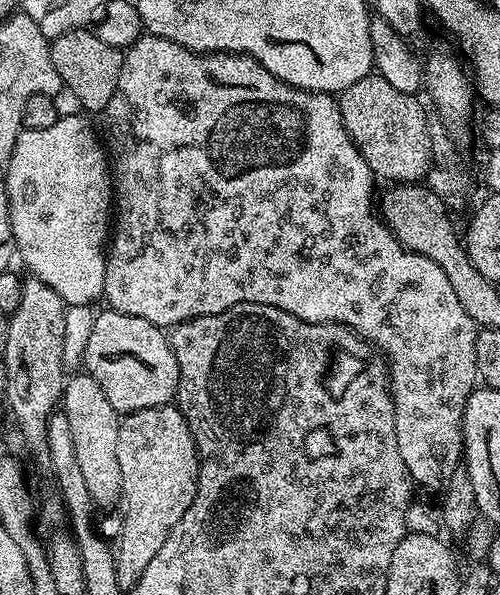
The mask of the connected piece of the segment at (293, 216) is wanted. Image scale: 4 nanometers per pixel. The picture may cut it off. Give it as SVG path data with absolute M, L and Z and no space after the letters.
M142 35L125 50L122 58L122 70L120 71L120 83L116 83L116 91L112 95L112 99L108 99L108 107L101 114L100 120L102 120L103 127L106 128L104 145L108 150L108 168L112 174L112 205L116 210L116 216L112 221L112 236L108 241L106 274L104 275L104 287L102 288L104 301L110 304L107 306L113 312L123 313L124 315L136 315L136 319L148 319L148 323L159 327L173 327L185 321L191 321L193 317L216 315L220 311L228 311L232 307L243 305L244 303L256 303L257 305L276 307L280 311L288 311L288 315L296 315L296 319L304 319L308 323L347 325L362 340L370 342L375 350L381 351L384 354L384 360L388 366L390 396L394 398L396 447L400 447L400 459L404 459L411 478L419 486L427 485L430 489L441 490L452 475L452 471L455 471L464 457L462 420L464 419L464 411L466 410L466 401L470 398L470 394L474 392L480 381L478 368L476 367L476 335L480 326L474 322L472 315L468 315L468 311L464 311L464 306L460 304L460 299L456 299L456 291L452 291L452 283L448 283L448 275L444 275L444 271L440 271L438 264L431 257L425 257L416 251L405 249L396 239L394 232L382 220L379 210L376 208L376 193L374 197L375 175L368 167L366 160L360 155L356 143L351 139L344 119L338 110L337 100L331 94L313 93L307 89L297 89L280 79L276 79L276 75L272 75L255 57L249 57L246 53L193 53L188 47L180 47L180 43L172 43L172 39Z

